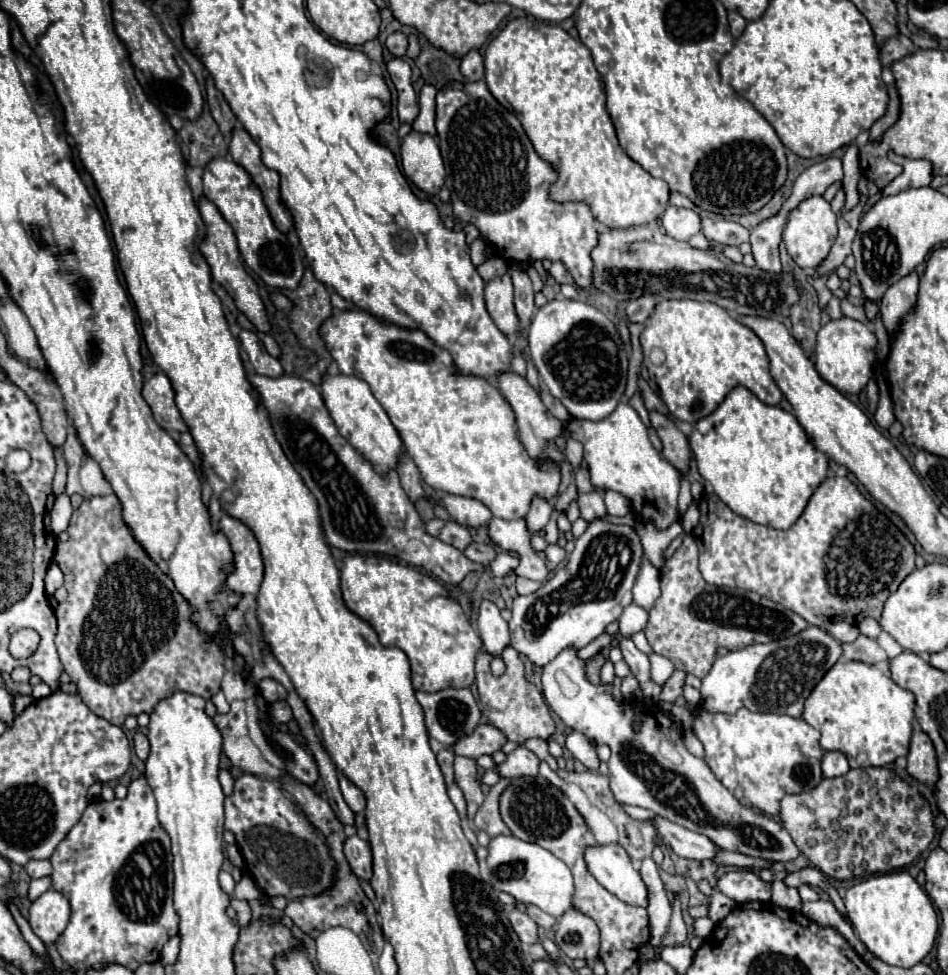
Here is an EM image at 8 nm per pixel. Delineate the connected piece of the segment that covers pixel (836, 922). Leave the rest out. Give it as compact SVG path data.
M819 899L819 901L803 901L801 913L805 913L805 917L813 919L813 921L819 923L819 925L835 927L835 929L849 941L849 945L851 945L859 955L863 955L865 945L861 945L861 941L859 941L857 935L853 933L851 925L839 915L839 911L831 905L831 901L823 901L823 899Z

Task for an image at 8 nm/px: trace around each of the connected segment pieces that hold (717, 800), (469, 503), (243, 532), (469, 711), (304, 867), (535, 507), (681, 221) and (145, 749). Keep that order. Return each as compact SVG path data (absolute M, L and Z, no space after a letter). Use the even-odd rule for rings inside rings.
M565 649L565 653L559 653L549 665L543 667L541 681L543 681L543 695L547 705L561 717L561 721L575 729L585 733L593 743L603 743L611 749L611 757L607 761L609 765L609 785L619 803L637 805L643 809L649 809L681 827L687 827L691 831L697 831L705 837L709 837L719 849L727 851L739 851L749 857L759 857L767 861L793 861L799 855L797 845L789 837L789 833L769 815L759 813L755 809L747 809L739 805L739 801L717 781L713 771L707 767L703 759L697 759L691 755L683 743L683 731L681 727L663 711L649 707L641 701L617 701L613 697L613 683L605 685L593 685L587 679L585 673L587 661L577 655L577 649ZM635 725L641 725L635 729Z
M445 495L443 505L447 513L463 527L483 527L491 519L491 511L481 501L471 497Z
M229 515L221 517L217 529L229 539L233 551L233 571L227 575L225 587L239 595L255 595L263 581L263 561L251 529Z
M443 689L437 693L417 691L417 699L425 709L425 723L427 723L429 737L437 739L447 749L451 749L461 737L473 733L481 721L479 705L469 689Z
M241 775L235 781L233 795L225 799L225 829L235 833L237 845L247 863L247 871L251 873L263 895L283 895L291 901L299 897L315 897L331 889L337 863L333 861L327 843L315 833L315 827L309 823L307 815L299 813L293 801L287 799L275 783L267 779L257 779L255 775Z
M535 497L535 499L533 499L533 503L531 503L531 509L529 509L527 517L525 517L525 523L529 525L529 531L531 531L531 533L541 531L541 529L547 525L547 521L549 521L551 513L553 513L551 503L549 503L549 501L545 501L545 499Z
M669 205L661 217L665 233L677 241L689 241L701 231L701 219L693 209Z
M137 731L135 737L133 737L133 747L135 747L135 753L139 759L147 759L149 755L149 741L147 741L147 735L143 731Z

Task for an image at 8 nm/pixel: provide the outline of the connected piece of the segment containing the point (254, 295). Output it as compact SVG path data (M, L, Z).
M201 199L201 201L197 203L197 207L199 207L201 217L203 217L205 225L207 225L207 237L205 237L205 241L201 243L201 251L203 251L203 255L205 255L205 259L207 259L207 263L209 263L209 267L211 267L213 279L215 279L219 285L225 287L225 291L233 297L237 309L253 323L253 327L255 327L257 331L267 333L267 331L271 329L271 325L269 325L269 321L267 321L265 305L263 305L263 299L261 299L261 295L259 295L257 283L253 281L253 277L251 277L251 275L245 271L245 267L243 267L243 261L241 261L241 255L239 255L239 249L237 249L237 239L235 239L233 229L231 229L229 223L221 217L221 213L217 211L217 207L215 207L211 201Z

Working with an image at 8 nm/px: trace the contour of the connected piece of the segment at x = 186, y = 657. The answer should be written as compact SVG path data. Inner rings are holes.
M117 495L85 499L81 507L73 511L67 533L69 541L59 541L53 555L65 575L65 589L69 593L55 609L59 627L55 645L61 663L77 685L85 705L95 715L121 727L125 717L151 713L161 699L171 697L175 691L211 699L219 691L221 679L227 673L225 659L229 653L223 647L223 641L213 643L213 635L201 631L191 621L191 605L181 593L177 593L173 579L167 573L161 573L157 563L145 553L125 525Z

